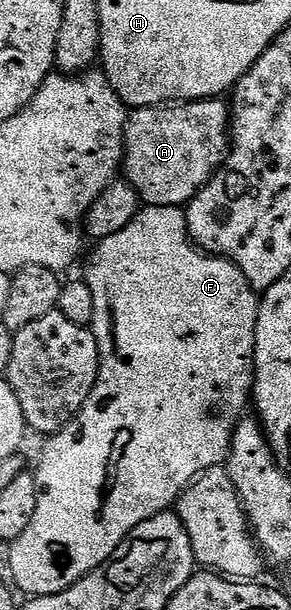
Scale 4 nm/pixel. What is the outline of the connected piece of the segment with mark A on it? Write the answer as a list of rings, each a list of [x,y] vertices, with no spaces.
[[[219,98],[197,100],[174,110],[163,106],[136,108],[128,115],[127,129],[123,132],[125,180],[135,189],[144,205],[162,210],[175,208],[178,204],[186,205],[206,184],[210,184],[211,177],[223,167],[228,156],[223,152],[223,120],[219,120],[219,116],[223,116],[223,112],[219,112],[222,101]]]

